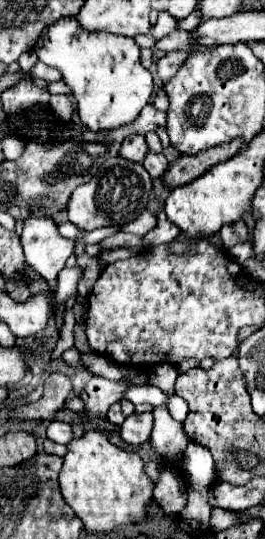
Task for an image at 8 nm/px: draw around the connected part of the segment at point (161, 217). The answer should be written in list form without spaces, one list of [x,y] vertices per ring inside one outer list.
[[[157,213],[157,225],[143,237],[143,243],[147,247],[157,247],[161,243],[171,243],[175,237],[175,225],[165,219],[165,213]]]

